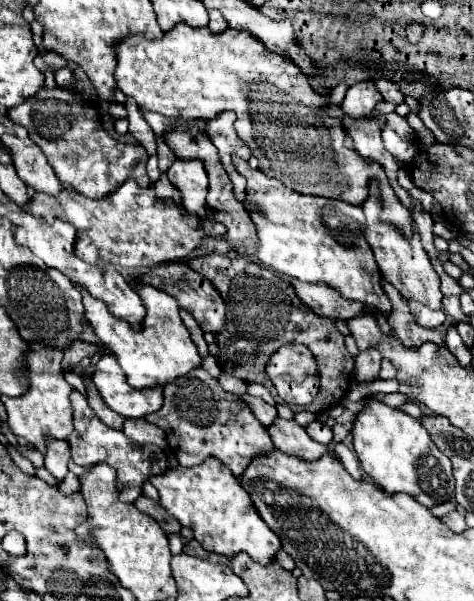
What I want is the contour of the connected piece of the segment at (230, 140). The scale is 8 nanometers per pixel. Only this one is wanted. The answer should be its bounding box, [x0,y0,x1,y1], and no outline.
[206,111,252,203]

